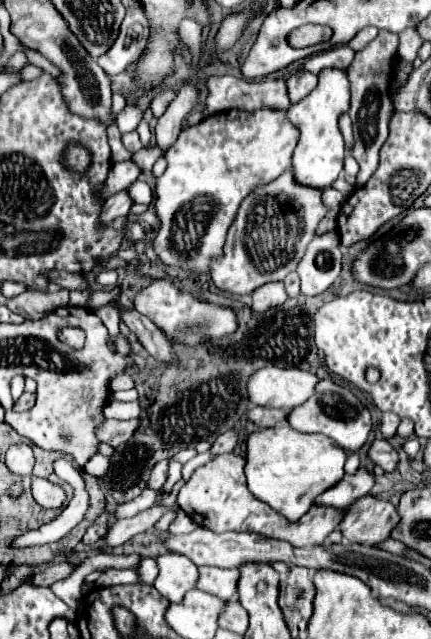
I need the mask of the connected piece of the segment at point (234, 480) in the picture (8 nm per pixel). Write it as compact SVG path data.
M224 453L214 457L208 465L198 467L186 485L178 493L178 505L194 519L194 523L204 525L214 533L224 531L250 531L258 535L288 541L294 547L312 547L326 541L326 537L342 523L346 509L334 509L330 505L312 505L298 521L290 523L278 511L270 509L248 491L244 475L246 459L236 453Z

